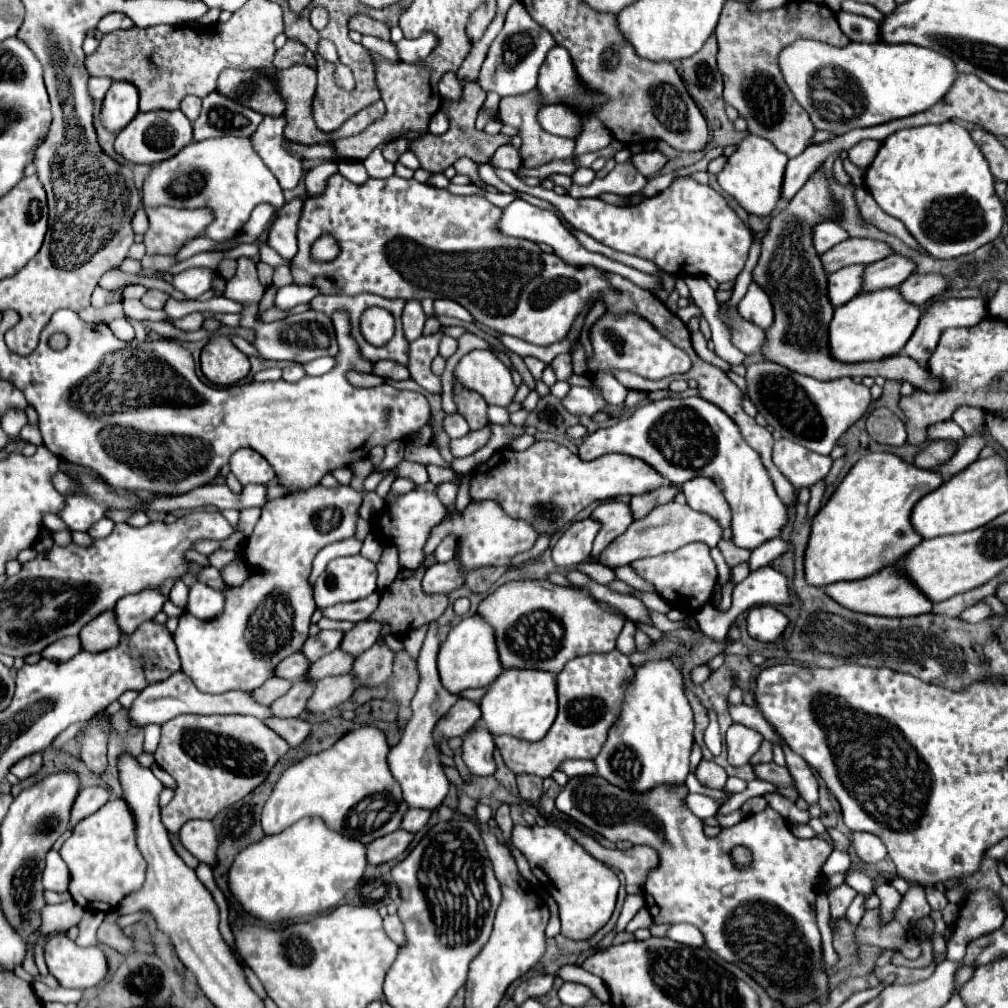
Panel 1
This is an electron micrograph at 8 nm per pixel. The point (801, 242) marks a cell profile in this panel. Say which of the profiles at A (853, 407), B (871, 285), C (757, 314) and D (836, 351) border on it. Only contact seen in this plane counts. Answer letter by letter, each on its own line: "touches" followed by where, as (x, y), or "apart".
A: touches (804, 373)
B: apart
C: touches (771, 301)
D: touches (845, 362)

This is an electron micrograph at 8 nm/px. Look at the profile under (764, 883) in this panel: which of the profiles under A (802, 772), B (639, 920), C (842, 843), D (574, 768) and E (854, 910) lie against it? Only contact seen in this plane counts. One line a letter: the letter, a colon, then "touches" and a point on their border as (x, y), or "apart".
A: apart
B: touches (650, 915)
C: touches (830, 841)
D: touches (582, 774)
E: apart

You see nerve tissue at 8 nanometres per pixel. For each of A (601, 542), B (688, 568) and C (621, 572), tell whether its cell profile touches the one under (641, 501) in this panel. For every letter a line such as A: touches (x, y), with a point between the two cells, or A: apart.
A: touches (630, 512)
B: apart
C: apart

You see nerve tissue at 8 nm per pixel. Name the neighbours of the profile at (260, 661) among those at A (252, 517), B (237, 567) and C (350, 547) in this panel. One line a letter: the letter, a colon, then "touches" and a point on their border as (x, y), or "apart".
A: touches (255, 524)
B: touches (247, 578)
C: touches (320, 550)

